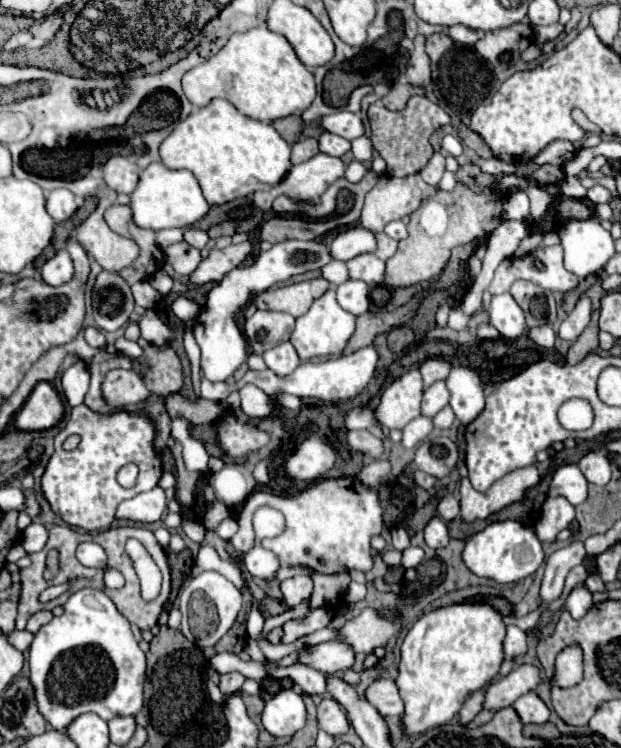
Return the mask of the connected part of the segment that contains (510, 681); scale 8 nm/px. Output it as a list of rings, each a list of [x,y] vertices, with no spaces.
[[[524,663],[488,687],[484,709],[490,709],[490,711],[504,709],[512,705],[520,695],[522,695],[520,699],[531,698],[536,695],[532,689],[536,689],[540,683],[542,683],[540,669]]]

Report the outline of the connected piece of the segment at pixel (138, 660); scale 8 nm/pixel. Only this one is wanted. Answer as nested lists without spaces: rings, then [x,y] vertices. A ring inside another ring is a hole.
[[[80,589],[64,605],[64,613],[46,623],[34,637],[30,645],[30,681],[36,691],[38,709],[44,719],[56,729],[66,731],[66,727],[82,713],[96,713],[104,721],[118,715],[136,715],[145,706],[143,687],[146,680],[146,656],[138,647],[130,623],[120,615],[116,605],[104,591]],[[106,659],[112,669],[112,685],[106,685]]]

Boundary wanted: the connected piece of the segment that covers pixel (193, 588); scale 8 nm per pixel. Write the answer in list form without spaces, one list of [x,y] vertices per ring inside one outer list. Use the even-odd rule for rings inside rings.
[[[204,571],[198,577],[190,579],[178,593],[180,611],[182,611],[182,627],[180,631],[198,647],[212,647],[220,637],[232,627],[242,607],[240,591],[220,573]]]

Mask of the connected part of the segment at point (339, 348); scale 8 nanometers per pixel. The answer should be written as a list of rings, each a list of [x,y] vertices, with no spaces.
[[[328,289],[322,297],[318,297],[312,307],[296,319],[296,327],[290,335],[290,343],[298,351],[300,361],[308,361],[312,357],[326,357],[326,355],[338,355],[344,351],[348,339],[354,333],[354,315],[344,311],[338,301],[334,289]]]

